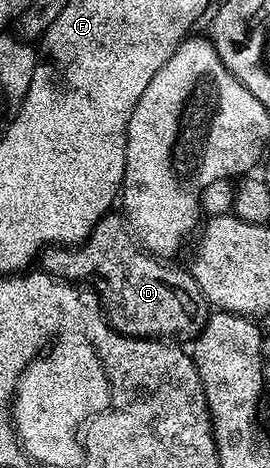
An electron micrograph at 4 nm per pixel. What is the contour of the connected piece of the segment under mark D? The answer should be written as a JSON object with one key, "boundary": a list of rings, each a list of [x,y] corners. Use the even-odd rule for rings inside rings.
{"boundary":[[[106,215],[89,233],[89,238],[72,247],[46,247],[39,254],[44,272],[70,283],[90,281],[97,288],[100,308],[109,326],[124,337],[146,339],[192,339],[205,326],[211,309],[199,286],[190,284],[189,309],[173,284],[177,273],[172,264],[145,252],[129,232],[124,216]]]}

